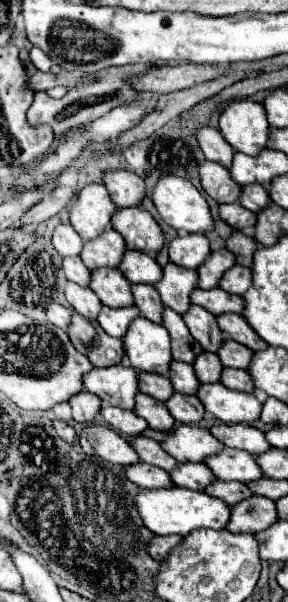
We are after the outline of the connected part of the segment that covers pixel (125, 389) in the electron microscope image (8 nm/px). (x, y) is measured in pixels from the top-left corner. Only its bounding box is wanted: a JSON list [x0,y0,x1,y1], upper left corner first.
[84,366,138,410]

